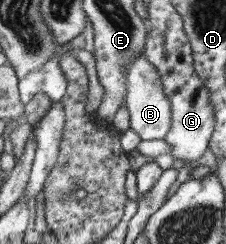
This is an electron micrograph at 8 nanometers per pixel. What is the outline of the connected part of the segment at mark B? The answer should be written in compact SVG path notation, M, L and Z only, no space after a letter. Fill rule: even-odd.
M141 53L129 63L129 69L125 69L125 73L127 81L125 105L129 110L130 128L137 132L143 141L163 139L171 127L171 102L163 92L159 70L147 61L145 53Z

